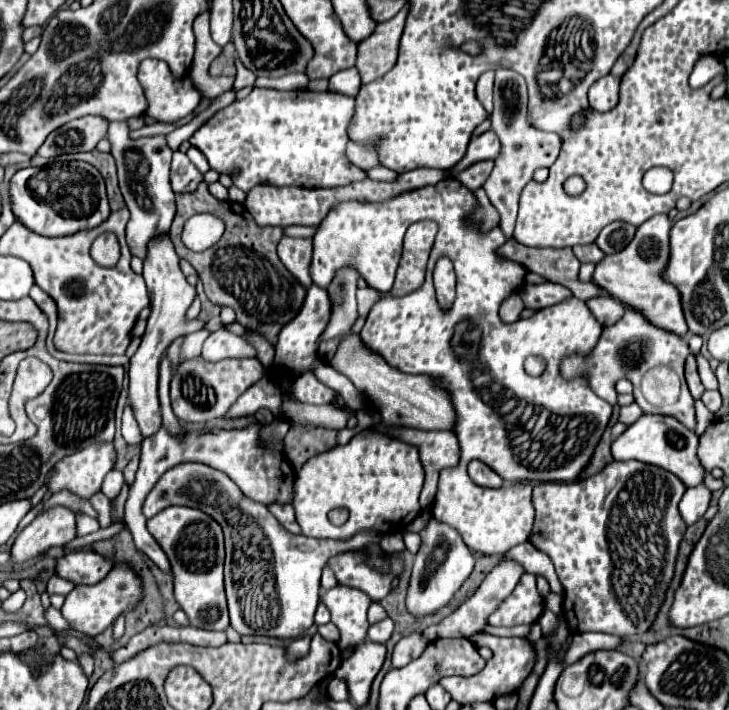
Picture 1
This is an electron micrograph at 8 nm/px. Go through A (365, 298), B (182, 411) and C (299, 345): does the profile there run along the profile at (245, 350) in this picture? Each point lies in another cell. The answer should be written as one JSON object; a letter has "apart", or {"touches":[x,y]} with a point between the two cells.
{"A":"apart","B":{"touches":[235,357]},"C":"apart"}

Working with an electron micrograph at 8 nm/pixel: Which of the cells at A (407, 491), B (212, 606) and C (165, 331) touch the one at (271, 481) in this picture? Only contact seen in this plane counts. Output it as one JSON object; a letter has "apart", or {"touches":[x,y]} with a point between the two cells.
{"A":{"touches":[294,486]},"B":{"touches":[159,545]},"C":{"touches":[155,432]}}

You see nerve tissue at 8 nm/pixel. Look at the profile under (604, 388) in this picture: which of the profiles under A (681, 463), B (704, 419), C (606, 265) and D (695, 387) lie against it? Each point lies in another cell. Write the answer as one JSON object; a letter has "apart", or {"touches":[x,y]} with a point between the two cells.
{"A":{"touches":[684,425]},"B":{"touches":[695,415]},"C":{"touches":[655,325]},"D":{"touches":[689,390]}}

